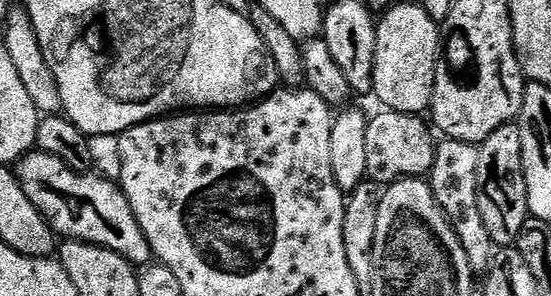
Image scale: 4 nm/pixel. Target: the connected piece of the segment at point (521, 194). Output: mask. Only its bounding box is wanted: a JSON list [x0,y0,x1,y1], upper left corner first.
[478,124,530,246]

